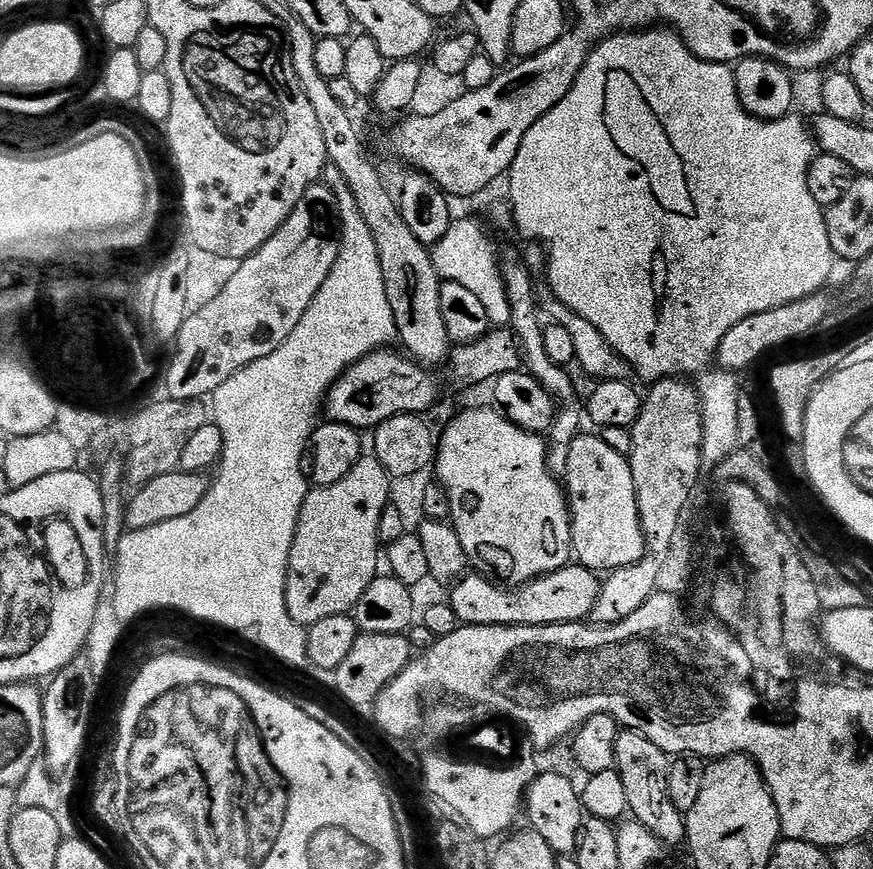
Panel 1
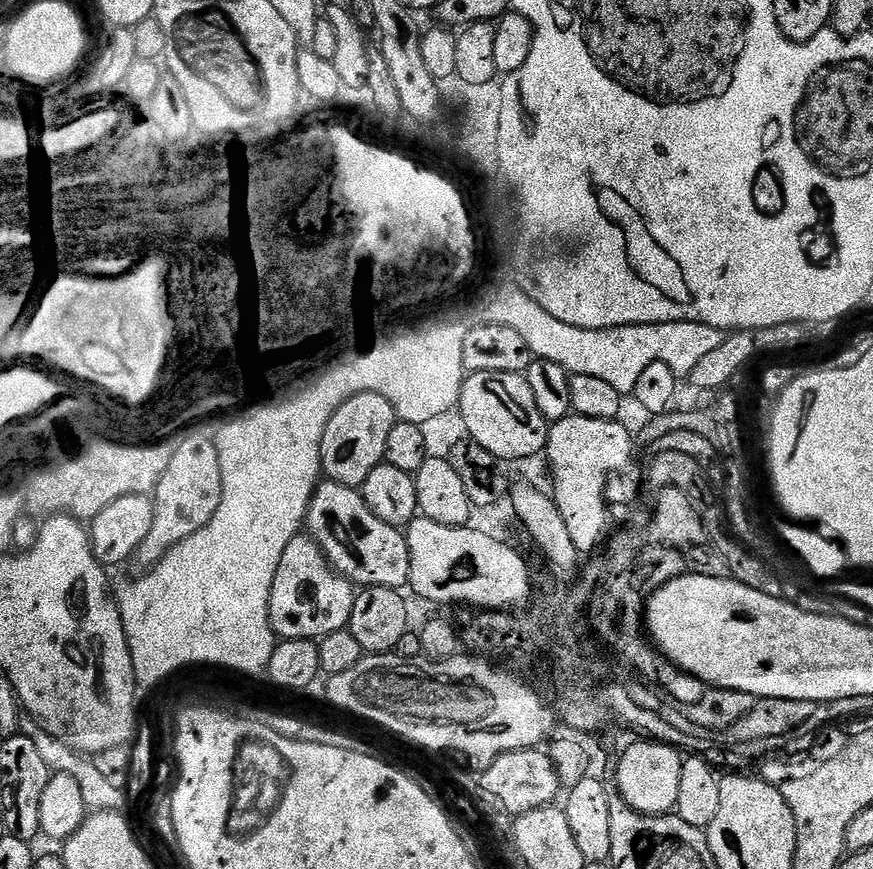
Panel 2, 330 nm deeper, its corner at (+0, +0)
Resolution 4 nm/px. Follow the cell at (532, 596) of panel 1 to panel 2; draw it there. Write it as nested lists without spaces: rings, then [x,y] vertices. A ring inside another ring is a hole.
[[[417,518],[412,521],[411,524],[408,525],[406,529],[406,535],[408,538],[408,549],[410,550],[410,578],[408,579],[408,584],[410,588],[413,588],[414,591],[417,592],[418,595],[421,596],[424,600],[429,600],[432,604],[469,604],[472,607],[472,610],[516,610],[516,608],[521,604],[521,606],[527,605],[529,603],[530,597],[532,596],[534,589],[532,586],[532,576],[530,575],[530,569],[528,570],[528,564],[526,561],[523,560],[522,557],[519,556],[518,553],[515,552],[514,549],[511,548],[511,543],[504,543],[502,541],[498,541],[496,538],[490,538],[489,535],[480,534],[476,530],[472,530],[468,527],[460,527],[455,528],[454,526],[446,526],[446,525],[439,525],[438,522],[430,521],[425,518]]]

